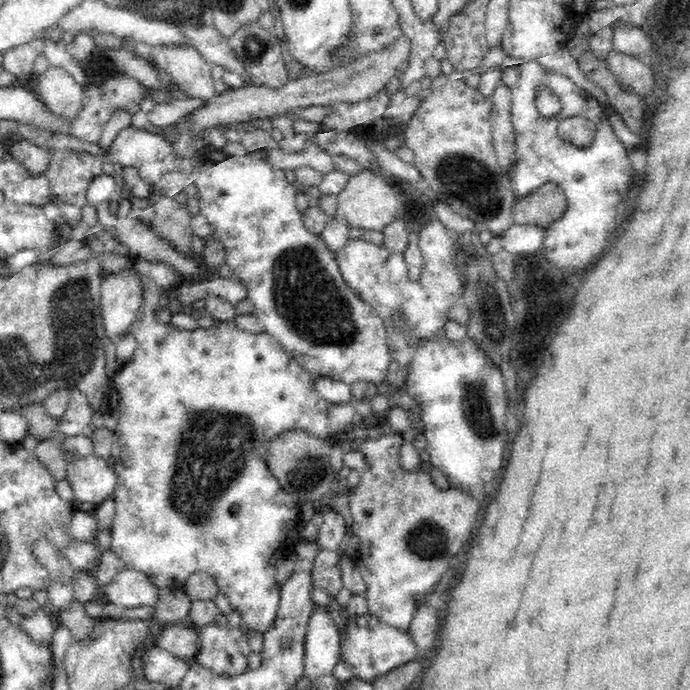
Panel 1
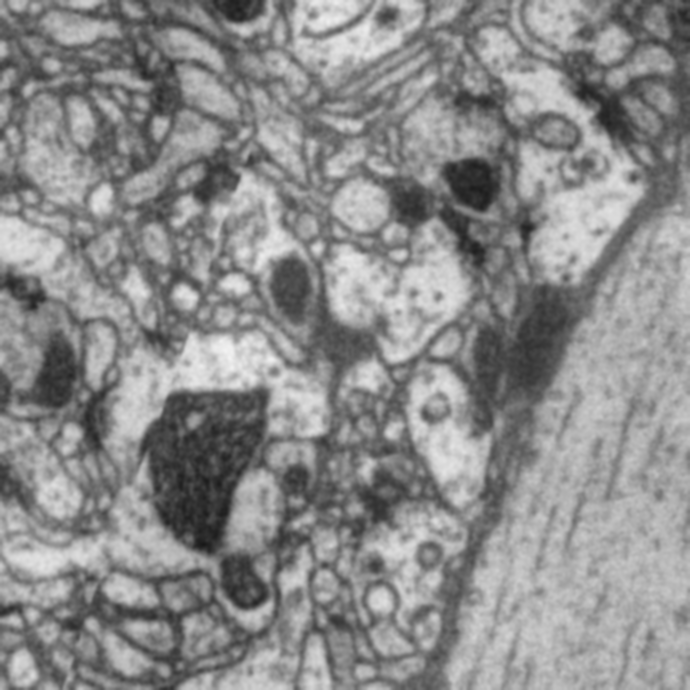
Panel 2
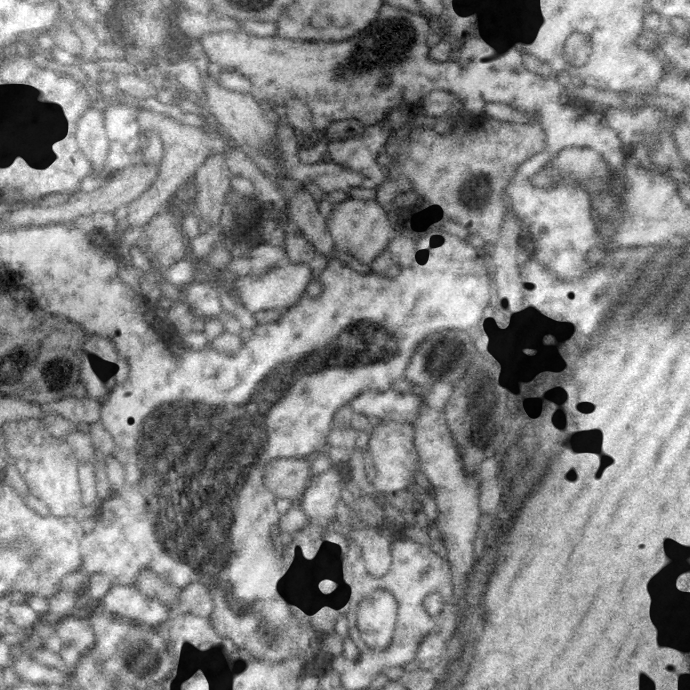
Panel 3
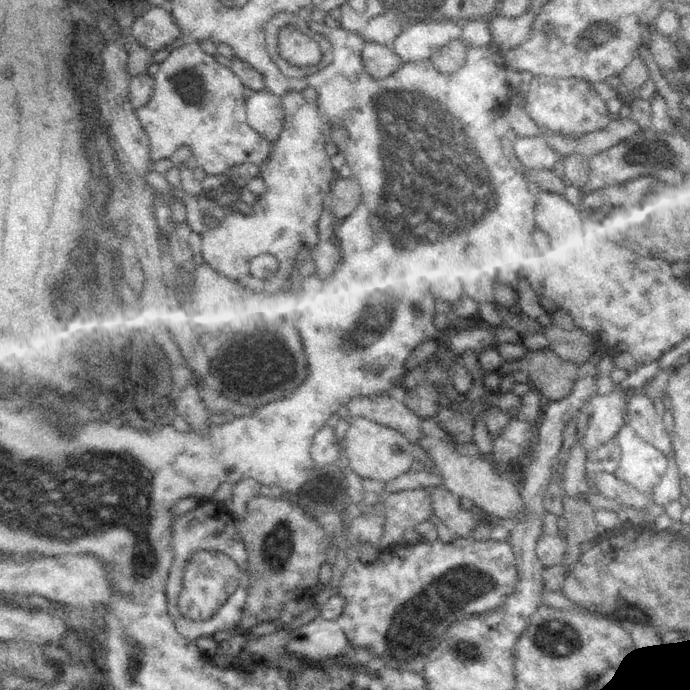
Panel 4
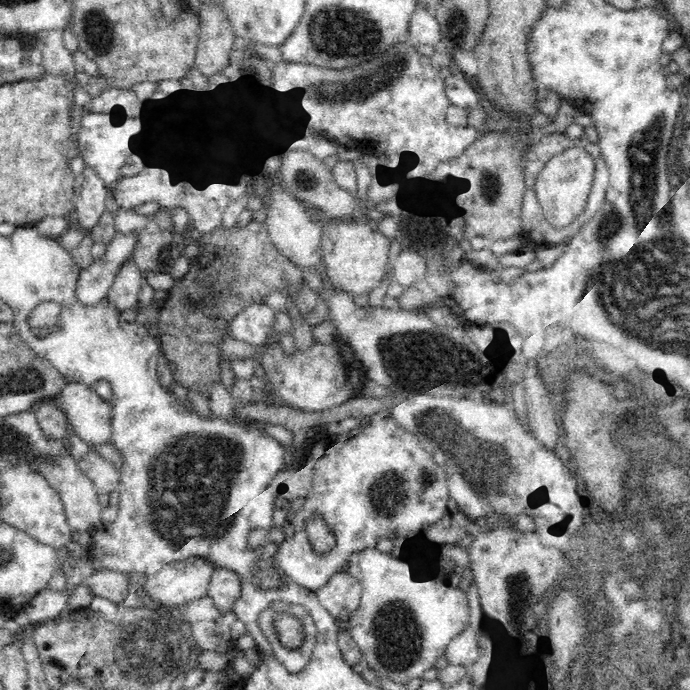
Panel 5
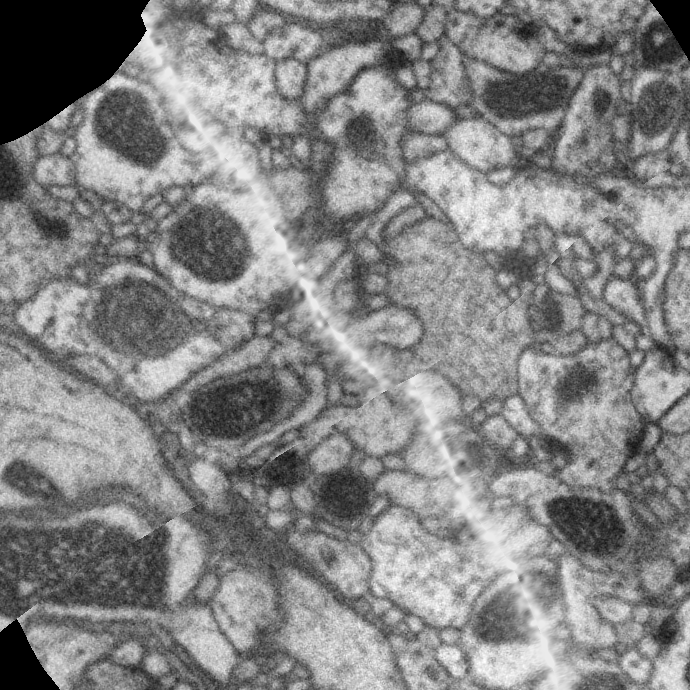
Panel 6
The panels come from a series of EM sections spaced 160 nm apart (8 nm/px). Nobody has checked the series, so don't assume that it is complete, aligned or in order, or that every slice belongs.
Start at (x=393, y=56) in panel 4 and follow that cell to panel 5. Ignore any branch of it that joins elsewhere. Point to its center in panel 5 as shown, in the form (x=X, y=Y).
(x=224, y=586)

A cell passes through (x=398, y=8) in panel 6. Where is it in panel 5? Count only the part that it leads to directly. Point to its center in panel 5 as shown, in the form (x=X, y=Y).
(x=112, y=585)

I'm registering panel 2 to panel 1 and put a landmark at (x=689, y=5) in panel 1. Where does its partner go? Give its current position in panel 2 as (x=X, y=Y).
(x=679, y=0)

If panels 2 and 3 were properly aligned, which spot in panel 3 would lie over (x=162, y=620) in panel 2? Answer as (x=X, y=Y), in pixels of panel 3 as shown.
(x=158, y=632)

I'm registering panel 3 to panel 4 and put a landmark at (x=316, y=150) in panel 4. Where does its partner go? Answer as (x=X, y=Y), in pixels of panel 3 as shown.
(x=295, y=536)

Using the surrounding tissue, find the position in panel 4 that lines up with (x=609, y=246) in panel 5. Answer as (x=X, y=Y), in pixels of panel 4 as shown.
(x=135, y=540)

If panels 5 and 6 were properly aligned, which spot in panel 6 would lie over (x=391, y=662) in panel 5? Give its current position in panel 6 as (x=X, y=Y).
(x=126, y=110)

